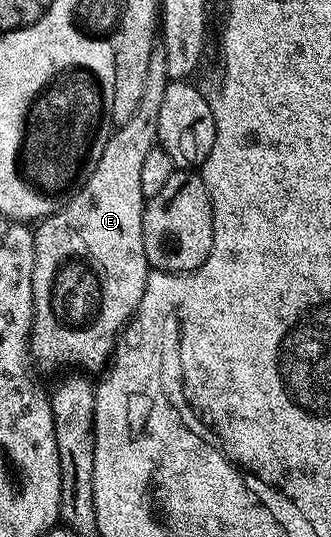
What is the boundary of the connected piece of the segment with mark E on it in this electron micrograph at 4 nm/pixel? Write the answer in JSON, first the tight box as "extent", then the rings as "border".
{"extent":[29,46,168,368],"border":[[[156,46],[149,54],[145,94],[141,94],[141,106],[137,106],[137,114],[112,131],[105,154],[101,154],[101,162],[97,162],[83,189],[59,212],[34,225],[35,261],[29,352],[43,364],[72,364],[75,368],[106,365],[112,359],[121,333],[139,309],[149,275],[143,245],[145,201],[141,194],[141,165],[145,154],[149,154],[149,150],[157,144],[157,118],[161,114],[161,102],[165,99],[165,86],[168,83],[166,50]]]}

